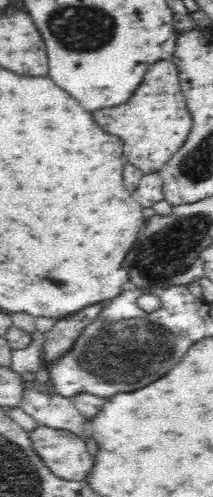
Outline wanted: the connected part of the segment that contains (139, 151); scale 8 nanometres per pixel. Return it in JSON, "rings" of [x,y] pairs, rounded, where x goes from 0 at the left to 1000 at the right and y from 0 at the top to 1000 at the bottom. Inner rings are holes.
{"rings":[[[751,121],[704,133],[610,209],[437,227],[437,239],[469,262],[545,274],[573,286],[582,314],[629,326],[676,350],[746,346],[808,310],[836,306],[845,294],[864,294],[901,262],[901,233],[864,209],[864,189],[836,161],[826,129],[798,121]]]}

